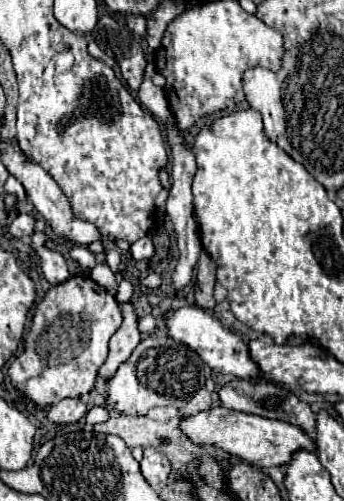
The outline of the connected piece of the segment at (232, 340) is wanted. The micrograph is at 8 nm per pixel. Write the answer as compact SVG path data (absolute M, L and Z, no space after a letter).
M183 306L177 310L167 310L165 326L167 326L169 338L183 342L191 350L195 350L213 372L219 372L225 376L235 376L235 378L253 378L253 376L257 378L259 376L259 368L249 358L249 350L247 350L247 344L243 342L243 338L239 334L231 332L229 328L221 326L221 322L215 320L207 310L203 310L199 306Z

